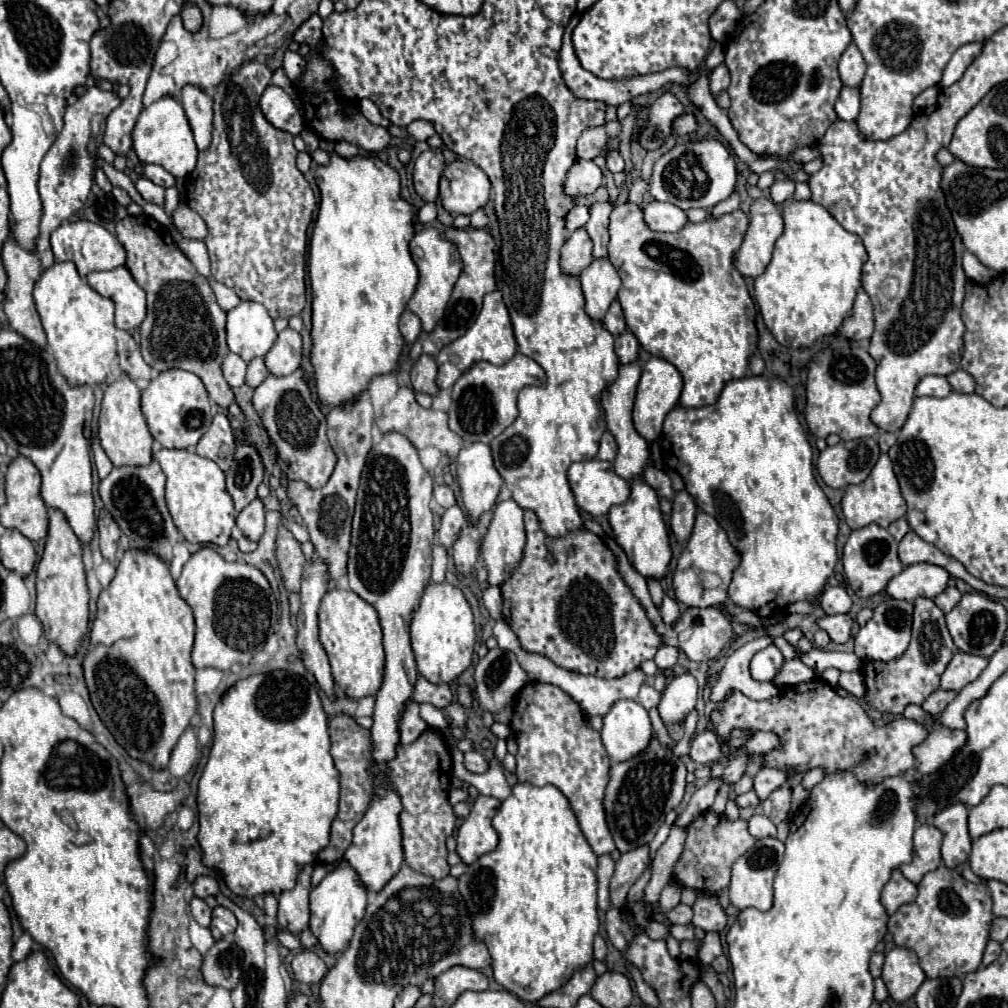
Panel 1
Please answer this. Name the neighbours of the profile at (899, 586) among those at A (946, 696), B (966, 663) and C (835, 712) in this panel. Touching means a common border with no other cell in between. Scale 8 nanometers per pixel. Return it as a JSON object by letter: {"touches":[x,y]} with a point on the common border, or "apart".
{"A":"apart","B":"apart","C":"apart"}

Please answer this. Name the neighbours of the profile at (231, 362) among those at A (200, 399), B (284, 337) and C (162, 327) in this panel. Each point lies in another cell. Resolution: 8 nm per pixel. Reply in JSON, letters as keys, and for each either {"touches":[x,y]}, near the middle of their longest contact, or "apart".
{"A":"apart","B":"apart","C":{"touches":[222,372]}}

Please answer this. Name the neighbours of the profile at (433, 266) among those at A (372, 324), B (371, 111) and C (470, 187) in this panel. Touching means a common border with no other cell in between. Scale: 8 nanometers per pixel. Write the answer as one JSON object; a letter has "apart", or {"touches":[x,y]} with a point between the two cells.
{"A":{"touches":[416,267]},"B":"apart","C":"apart"}

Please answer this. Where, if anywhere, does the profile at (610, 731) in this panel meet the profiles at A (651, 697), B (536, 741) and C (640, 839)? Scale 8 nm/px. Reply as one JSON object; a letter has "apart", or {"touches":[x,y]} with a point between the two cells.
{"A":{"touches":[641,705]},"B":{"touches":[604,747]},"C":{"touches":[638,752]}}

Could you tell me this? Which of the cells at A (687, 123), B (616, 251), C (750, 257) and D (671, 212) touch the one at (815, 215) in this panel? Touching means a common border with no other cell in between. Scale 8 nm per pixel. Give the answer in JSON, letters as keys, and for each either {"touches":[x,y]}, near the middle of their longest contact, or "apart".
{"A":"apart","B":{"touches":[754,302]},"C":{"touches":[774,242]},"D":"apart"}

